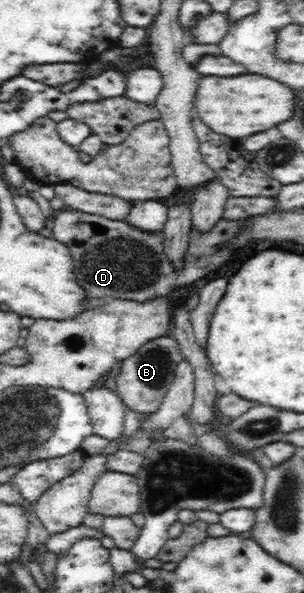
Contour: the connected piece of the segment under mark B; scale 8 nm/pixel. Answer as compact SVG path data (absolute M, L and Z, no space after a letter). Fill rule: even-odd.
M167 335L152 339L141 346L131 357L124 359L119 365L119 373L116 381L116 391L127 409L136 413L151 414L157 411L173 383L177 365L183 359L179 342L174 337Z

